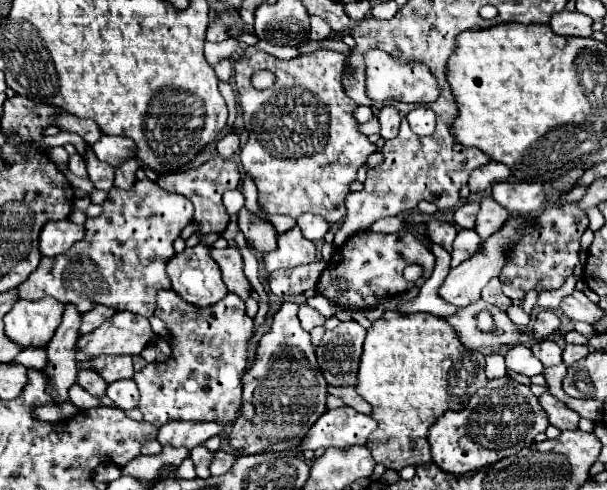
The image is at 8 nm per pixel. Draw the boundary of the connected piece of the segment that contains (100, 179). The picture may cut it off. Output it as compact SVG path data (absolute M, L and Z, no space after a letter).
M86 147L84 159L86 159L88 175L90 175L90 181L94 183L94 187L110 191L114 187L114 167L106 165L104 161L98 161L98 157L92 151L92 147Z

